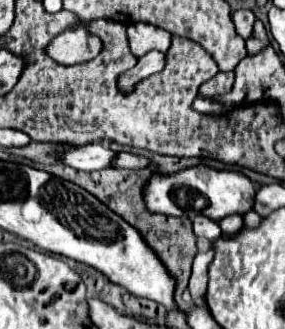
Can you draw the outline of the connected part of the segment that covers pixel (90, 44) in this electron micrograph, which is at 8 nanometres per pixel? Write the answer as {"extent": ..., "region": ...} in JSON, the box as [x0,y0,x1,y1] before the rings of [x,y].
{"extent":[44,25,100,63],"region":[[[80,25],[60,33],[44,51],[58,63],[82,63],[94,59],[100,53],[100,39],[88,35]]]}

